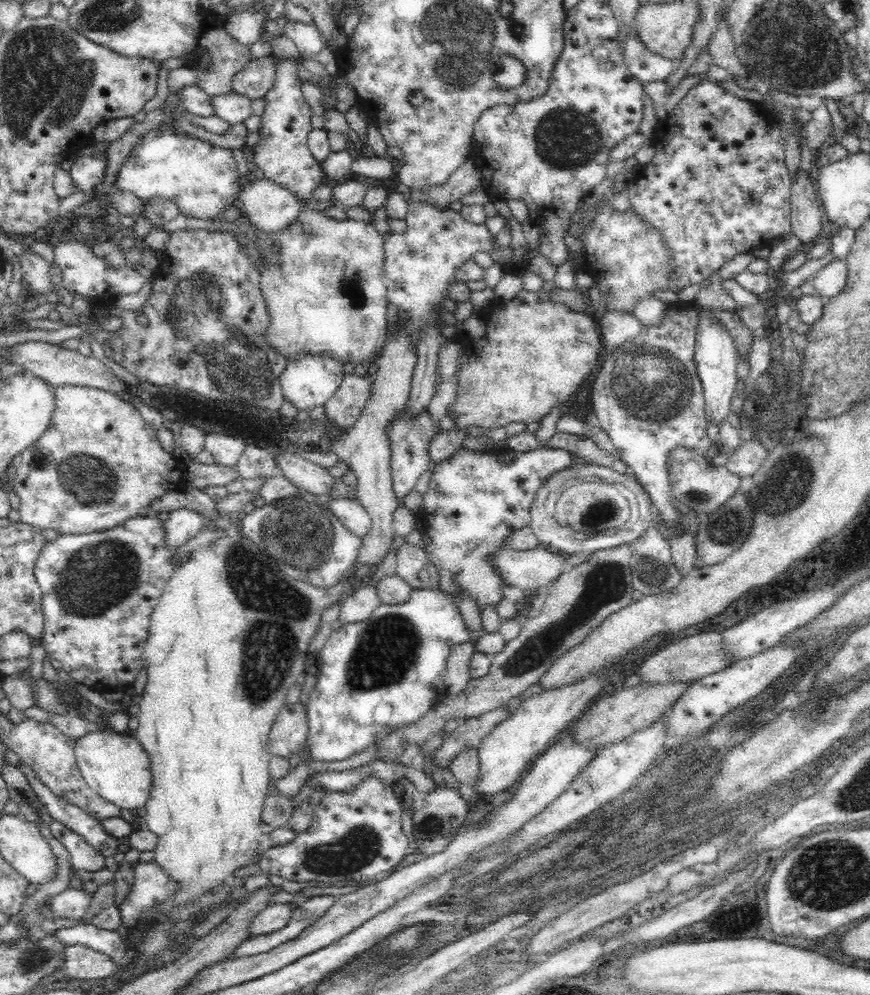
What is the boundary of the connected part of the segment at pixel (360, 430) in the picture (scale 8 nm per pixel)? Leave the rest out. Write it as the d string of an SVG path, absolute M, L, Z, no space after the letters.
M396 328L392 336L385 341L382 356L380 356L380 368L372 384L372 398L368 400L364 412L356 424L349 428L342 436L336 436L329 440L329 450L338 455L354 472L357 479L354 499L367 510L372 519L371 531L363 536L357 562L376 567L378 562L390 552L390 544L394 538L393 514L398 508L398 499L393 489L393 481L390 469L390 445L386 426L390 420L397 418L403 412L409 402L414 368L417 362L417 350L411 344L409 334L404 329Z

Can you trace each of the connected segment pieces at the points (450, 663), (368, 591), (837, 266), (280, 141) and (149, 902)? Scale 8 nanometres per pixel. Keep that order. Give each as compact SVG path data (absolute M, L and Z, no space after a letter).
M470 641L454 644L450 648L444 680L447 686L446 694L456 696L466 688L471 679L468 675L468 666L475 651L475 645Z
M377 583L373 585L362 584L343 598L340 609L340 622L353 624L367 620L374 613L374 609L380 606L381 600L377 593Z
M846 258L831 260L826 265L820 267L810 280L821 298L836 296L846 286Z
M276 58L276 78L272 88L263 96L264 110L260 116L260 140L252 146L254 161L265 174L265 178L289 188L302 201L312 199L314 190L324 182L324 171L308 149L308 134L312 132L310 105L302 95L302 79L298 77L298 66L294 59Z
M154 861L139 862L135 869L135 882L132 892L121 904L119 913L121 922L128 929L132 928L140 916L154 906L158 906L162 900L177 892L175 884Z

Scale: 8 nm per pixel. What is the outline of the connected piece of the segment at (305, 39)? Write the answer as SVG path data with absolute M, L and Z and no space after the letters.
M289 21L286 23L284 34L295 43L300 56L315 59L315 56L325 47L317 26L312 22Z

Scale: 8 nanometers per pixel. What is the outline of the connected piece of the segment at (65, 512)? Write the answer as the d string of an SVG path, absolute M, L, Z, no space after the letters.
M65 385L62 387L54 387L54 395L56 395L56 408L50 418L48 428L46 428L36 442L33 442L21 452L22 462L16 472L16 480L14 480L13 488L13 491L21 498L21 505L18 510L20 522L31 524L39 529L52 528L52 530L56 530L58 535L100 532L114 528L114 526L120 526L128 518L146 516L149 513L153 514L150 512L150 507L148 507L148 504L152 500L158 498L158 496L162 496L164 492L170 490L182 491L185 487L187 488L186 465L177 456L162 449L156 437L157 431L153 430L144 421L144 418L138 414L138 410L130 402L118 398L112 392L82 386Z

